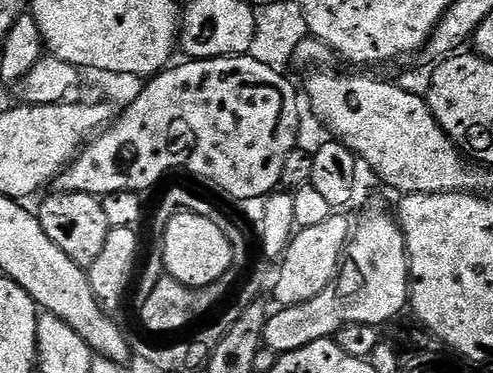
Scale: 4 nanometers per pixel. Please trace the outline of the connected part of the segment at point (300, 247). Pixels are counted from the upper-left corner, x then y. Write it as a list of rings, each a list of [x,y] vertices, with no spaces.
[[[337,211],[315,227],[298,228],[294,232],[280,260],[281,270],[271,285],[271,293],[273,289],[273,297],[278,301],[278,306],[305,304],[315,299],[337,276],[351,236],[351,221],[349,223],[345,215],[344,212]]]

